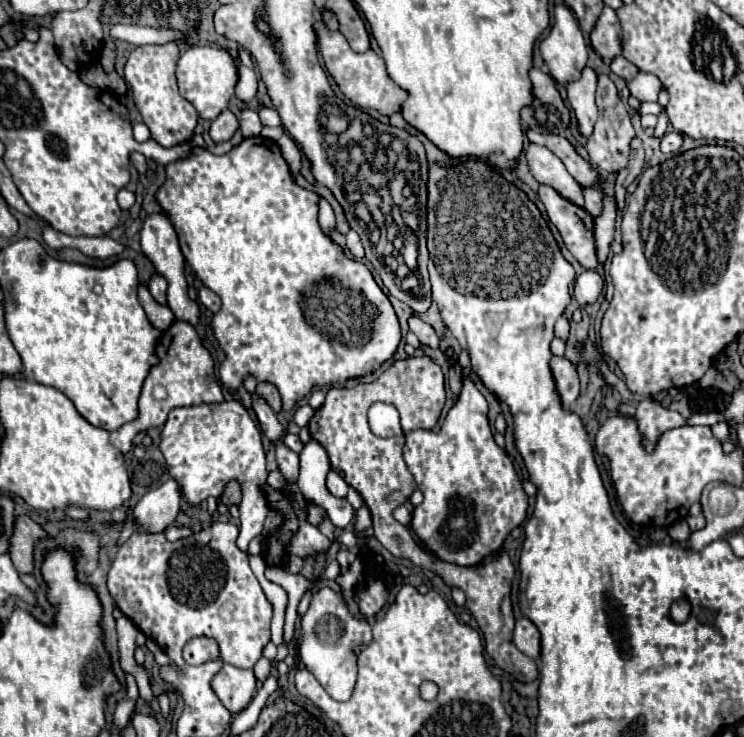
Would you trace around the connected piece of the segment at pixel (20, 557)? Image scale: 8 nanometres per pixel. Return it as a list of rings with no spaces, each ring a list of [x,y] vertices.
[[[18,515],[14,519],[14,531],[10,537],[10,549],[8,555],[18,569],[18,573],[32,573],[32,549],[40,537],[44,537],[46,531],[34,523],[26,515]]]

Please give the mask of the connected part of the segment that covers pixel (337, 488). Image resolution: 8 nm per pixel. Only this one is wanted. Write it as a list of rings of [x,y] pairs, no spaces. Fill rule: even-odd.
[[[330,469],[330,473],[328,473],[326,487],[334,497],[346,497],[346,493],[348,493],[348,483],[334,469]]]

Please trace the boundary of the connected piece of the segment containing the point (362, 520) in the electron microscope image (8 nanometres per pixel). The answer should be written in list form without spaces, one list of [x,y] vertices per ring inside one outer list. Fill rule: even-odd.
[[[362,507],[362,509],[356,511],[356,531],[360,533],[360,531],[364,531],[368,527],[372,527],[372,517],[370,517],[368,507]]]

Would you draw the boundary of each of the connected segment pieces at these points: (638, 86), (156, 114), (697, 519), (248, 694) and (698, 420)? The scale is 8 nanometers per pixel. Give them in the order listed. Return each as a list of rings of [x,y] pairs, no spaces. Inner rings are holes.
[[[638,73],[628,83],[628,89],[638,101],[658,101],[658,93],[662,89],[662,83],[652,73]]]
[[[174,43],[166,45],[142,45],[136,47],[124,69],[124,79],[130,87],[132,99],[148,125],[152,139],[158,141],[162,147],[174,147],[192,137],[192,131],[196,127],[196,109],[192,107],[190,101],[186,101],[176,83],[176,65],[178,65],[178,47]]]
[[[694,503],[694,507],[690,507],[690,515],[688,515],[688,525],[692,531],[696,529],[702,529],[704,527],[704,515],[702,515],[702,507],[700,503]]]
[[[226,665],[214,675],[210,685],[218,695],[220,703],[236,715],[252,701],[256,691],[256,677],[252,669],[238,669]]]
[[[712,411],[712,413],[696,413],[696,415],[692,415],[692,417],[688,419],[688,423],[692,426],[714,425],[714,423],[718,423],[718,421],[726,421],[726,423],[728,423],[726,415],[724,415],[724,413],[716,413],[716,411]]]

